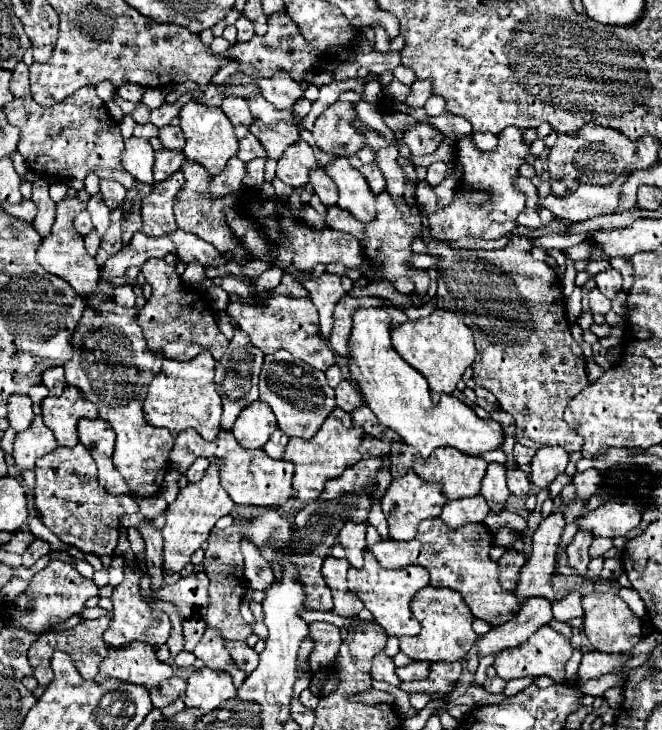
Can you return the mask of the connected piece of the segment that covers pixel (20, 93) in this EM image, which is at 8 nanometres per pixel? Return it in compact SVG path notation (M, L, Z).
M20 62L10 80L10 92L14 100L4 106L8 122L20 128L18 152L26 158L30 170L34 170L44 180L84 180L86 174L94 172L96 176L108 176L120 182L126 190L132 188L132 174L122 168L120 156L124 152L124 140L120 136L118 122L114 122L96 96L94 86L85 86L68 96L62 104L44 108L32 100L28 86L28 66Z

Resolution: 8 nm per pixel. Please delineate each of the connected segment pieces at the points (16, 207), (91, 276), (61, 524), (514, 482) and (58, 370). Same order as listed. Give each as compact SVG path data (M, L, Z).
M22 200L20 204L2 204L2 210L24 222L32 222L36 216L36 206L32 204L32 200Z
M62 198L58 204L56 204L56 222L52 226L52 232L50 236L42 238L42 244L36 252L36 258L38 258L38 264L48 272L48 274L54 274L62 280L66 280L78 294L86 296L90 294L98 280L100 280L100 266L96 264L96 260L92 256L88 256L86 248L84 248L84 240L82 236L76 232L74 228L74 218L86 210L86 202L80 202L78 198Z
M76 444L72 448L56 448L56 452L50 452L48 456L36 460L36 468L34 468L36 510L42 516L42 522L64 544L76 546L86 554L96 554L102 560L104 568L108 570L120 534L118 518L122 514L130 514L138 510L136 498L126 494L112 496L104 492L104 488L98 484L96 462L82 444Z
M506 468L506 480L508 480L508 490L516 496L526 496L530 490L530 482L526 472L520 468Z
M56 366L56 368L44 370L42 384L50 390L50 394L60 396L60 392L64 392L64 386L66 386L66 380L64 380L64 368L62 368L62 366Z

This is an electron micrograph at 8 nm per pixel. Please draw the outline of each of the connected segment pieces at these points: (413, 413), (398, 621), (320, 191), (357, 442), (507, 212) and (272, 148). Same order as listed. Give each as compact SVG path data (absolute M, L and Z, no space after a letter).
M360 308L352 314L352 332L348 338L350 378L358 384L368 408L372 408L372 412L376 414L380 424L398 432L400 438L408 446L414 446L424 458L430 456L436 448L446 446L446 444L468 454L468 456L482 456L488 450L498 450L502 446L502 440L504 440L502 426L490 418L486 418L486 420L478 418L476 412L470 406L466 406L464 402L460 402L456 396L442 396L442 400L438 404L432 404L426 378L398 356L398 352L390 344L390 330L392 330L390 328L390 316L384 308Z
M366 550L364 556L364 566L362 568L348 568L348 588L350 592L354 592L364 606L374 614L374 622L380 624L386 634L390 636L416 636L420 632L420 624L414 618L412 610L410 610L410 602L414 598L414 594L428 586L428 570L420 568L420 566L408 566L404 570L386 570L380 568L380 564L376 564L374 556Z
M318 168L316 172L310 172L310 186L324 206L336 204L336 184L332 182L330 176L326 176L322 168Z
M336 408L322 424L322 428L312 436L310 440L300 440L300 438L290 438L288 448L282 456L282 460L288 460L296 466L294 474L294 490L298 492L298 500L310 502L320 496L324 490L324 484L328 478L340 476L350 464L356 464L364 456L384 456L390 452L390 444L382 442L378 438L368 436L362 428L356 428L352 424L352 416L344 412L342 408Z
M510 126L508 132L500 134L498 146L492 152L482 152L482 150L474 148L472 136L466 136L464 140L456 142L456 160L460 162L460 166L464 170L460 186L478 184L480 188L490 188L492 198L488 202L484 202L482 206L470 206L466 202L470 192L460 192L448 208L438 208L432 186L426 182L418 182L416 196L422 206L422 212L426 214L426 220L430 222L432 236L438 240L460 240L464 236L498 240L498 238L510 234L516 228L516 216L524 210L524 202L526 202L526 196L514 188L514 178L518 176L518 166L524 162L524 156L528 152L530 152L530 146L526 146L522 142L522 130L516 126Z
M254 120L250 126L250 132L262 142L262 146L268 152L268 158L274 158L274 160L278 160L282 152L300 138L298 128L290 122L264 124L260 120Z

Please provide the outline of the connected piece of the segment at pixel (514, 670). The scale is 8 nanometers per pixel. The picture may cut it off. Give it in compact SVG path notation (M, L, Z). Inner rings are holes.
M542 626L540 630L536 630L524 644L520 644L520 648L512 648L508 652L500 652L498 658L496 658L496 664L494 664L494 670L496 674L502 678L502 680L512 680L512 678L526 678L526 676L550 676L554 678L556 682L562 682L564 680L564 666L568 662L572 654L572 648L570 648L570 640L558 632L554 632L550 626Z

